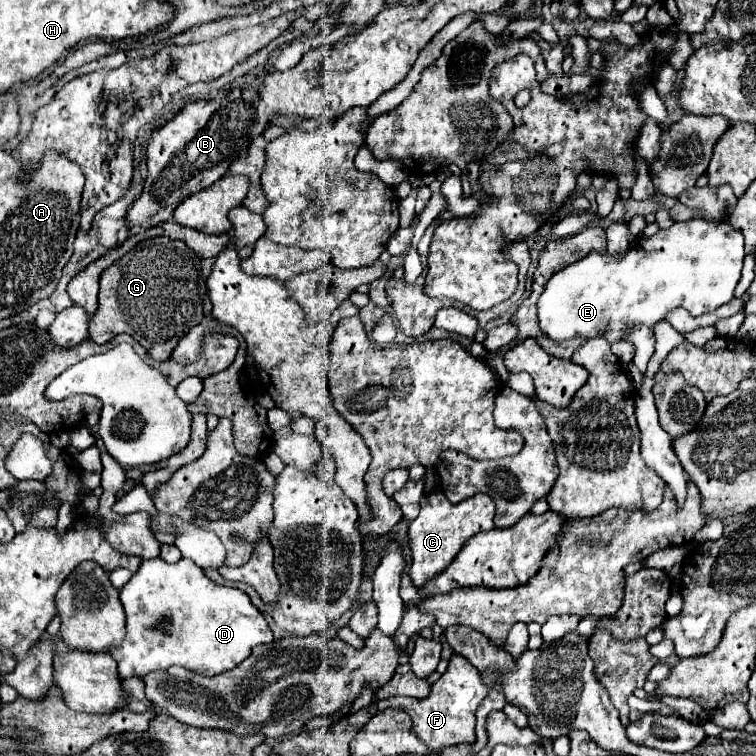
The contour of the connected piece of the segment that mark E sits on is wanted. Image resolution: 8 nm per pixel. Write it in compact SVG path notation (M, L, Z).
M706 219L674 223L668 229L660 229L650 239L636 239L630 249L616 255L608 251L590 251L584 259L556 271L546 283L544 293L538 299L540 331L554 343L570 341L574 337L596 339L600 333L608 343L616 343L628 337L630 327L646 325L652 329L676 307L684 307L692 317L712 313L732 299L734 287L740 281L744 255L744 237L732 225L726 221L712 223Z

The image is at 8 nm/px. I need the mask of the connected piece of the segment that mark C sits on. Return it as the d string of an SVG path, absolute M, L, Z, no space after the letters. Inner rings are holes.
M432 491L422 497L420 505L420 515L410 523L408 529L408 541L412 549L410 577L416 587L422 587L426 581L440 575L454 561L468 537L494 527L494 501L486 493L476 493L452 505L450 501L446 501L446 495L442 491Z

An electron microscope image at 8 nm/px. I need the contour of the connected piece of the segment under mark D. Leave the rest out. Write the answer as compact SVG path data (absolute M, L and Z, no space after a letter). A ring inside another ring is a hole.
M162 559L142 561L140 569L122 587L120 601L126 611L126 637L120 645L104 649L104 653L118 661L118 673L122 679L142 679L152 671L166 671L172 665L180 665L204 677L214 677L240 665L254 647L272 641L272 631L264 615L250 603L250 597L236 587L216 585L190 559L180 559L174 565Z

